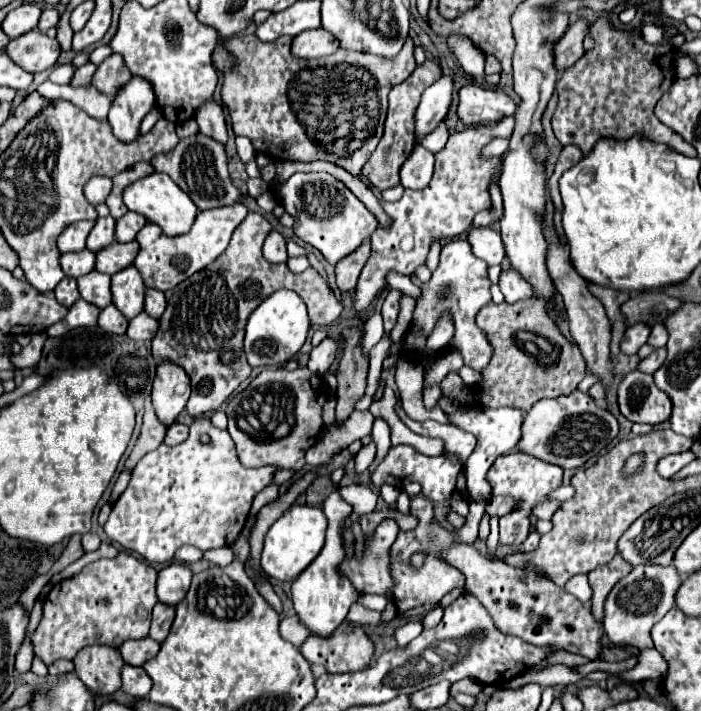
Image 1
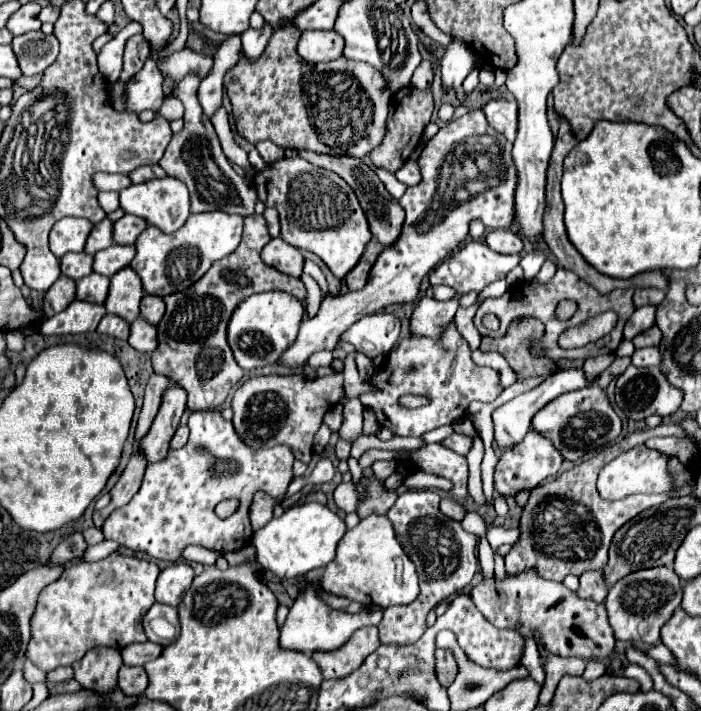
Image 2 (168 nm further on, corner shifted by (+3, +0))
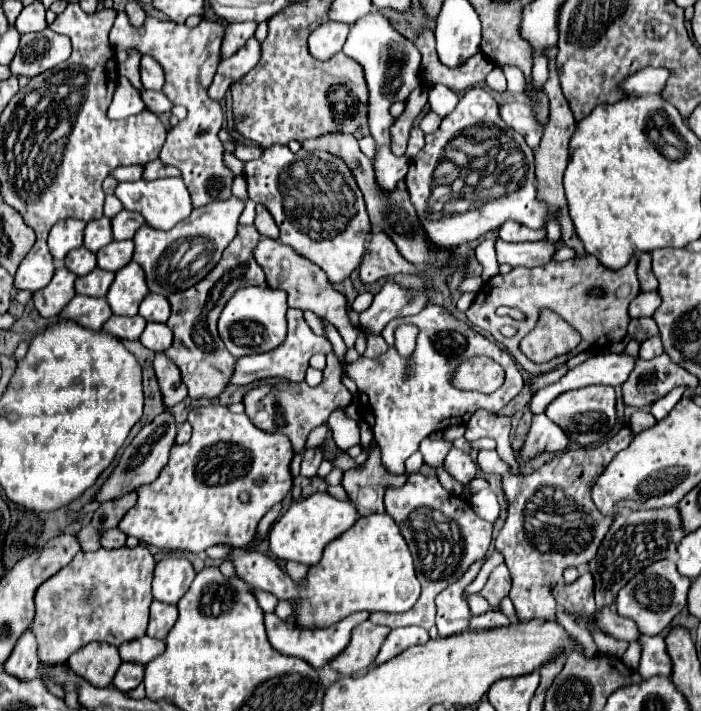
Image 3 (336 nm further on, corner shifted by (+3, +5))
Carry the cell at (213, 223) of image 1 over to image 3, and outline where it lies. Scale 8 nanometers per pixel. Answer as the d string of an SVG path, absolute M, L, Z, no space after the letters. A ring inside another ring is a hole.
M232 197L220 203L208 203L208 207L194 209L190 217L180 221L170 231L160 231L160 229L152 229L150 225L142 225L140 231L134 235L134 245L136 245L134 261L144 269L150 293L168 297L204 279L218 263L222 251L236 237L238 217L242 209L244 209L244 201Z

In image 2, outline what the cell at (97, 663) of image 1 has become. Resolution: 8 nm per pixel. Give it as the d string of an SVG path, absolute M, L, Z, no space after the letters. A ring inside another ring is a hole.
M92 648L82 660L72 664L74 680L86 690L108 694L116 690L118 670L122 666L120 650L116 648Z

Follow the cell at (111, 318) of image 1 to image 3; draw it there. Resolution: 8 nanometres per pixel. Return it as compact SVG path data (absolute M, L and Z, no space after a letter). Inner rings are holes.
M112 315L112 317L104 323L102 331L110 333L110 335L116 335L116 337L120 337L120 339L136 341L136 339L140 337L140 333L144 331L144 327L146 327L146 321L140 319L140 315L136 315L136 317Z

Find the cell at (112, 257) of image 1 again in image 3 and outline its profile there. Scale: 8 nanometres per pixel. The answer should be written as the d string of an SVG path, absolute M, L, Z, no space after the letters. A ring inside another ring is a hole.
M112 241L110 245L102 247L96 253L98 267L106 271L118 271L132 259L132 253L134 253L132 241Z

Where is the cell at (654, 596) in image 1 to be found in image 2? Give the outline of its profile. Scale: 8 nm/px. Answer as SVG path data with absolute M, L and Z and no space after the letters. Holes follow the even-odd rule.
M668 566L638 570L622 578L612 586L606 596L606 610L616 640L656 644L660 640L660 628L668 622L672 612L682 602L682 586L676 572Z

